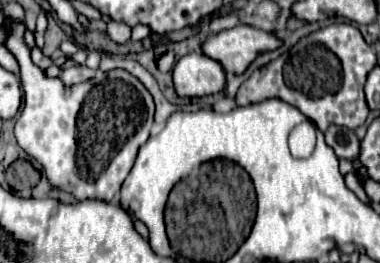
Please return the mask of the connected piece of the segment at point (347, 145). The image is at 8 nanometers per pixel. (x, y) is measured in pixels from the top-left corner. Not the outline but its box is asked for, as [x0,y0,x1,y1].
[324,125,360,159]

